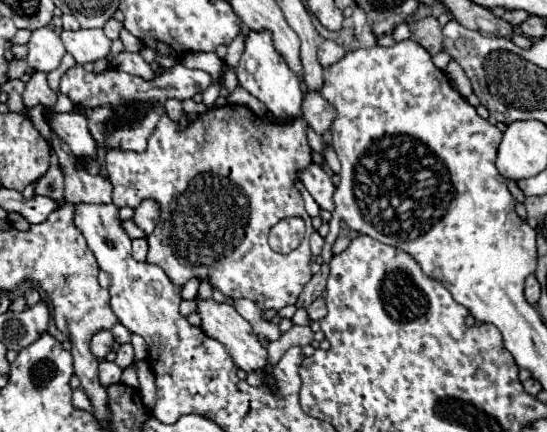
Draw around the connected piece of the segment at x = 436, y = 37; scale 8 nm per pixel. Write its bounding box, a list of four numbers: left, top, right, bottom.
[408,17,442,55]

